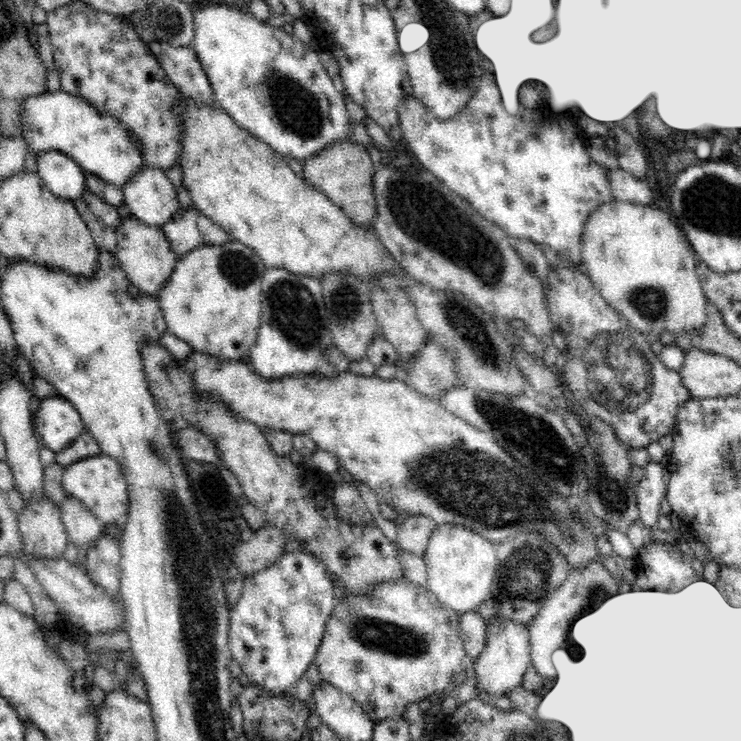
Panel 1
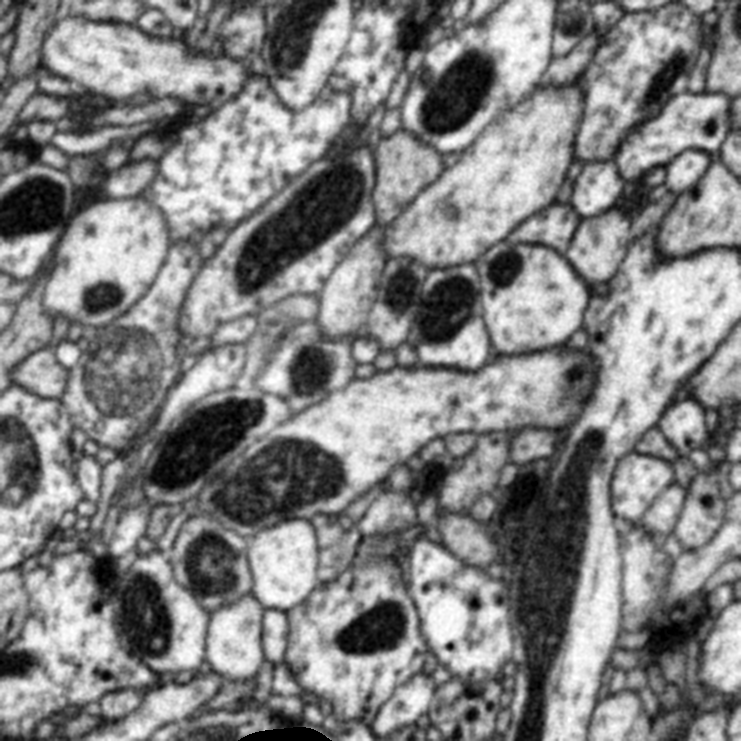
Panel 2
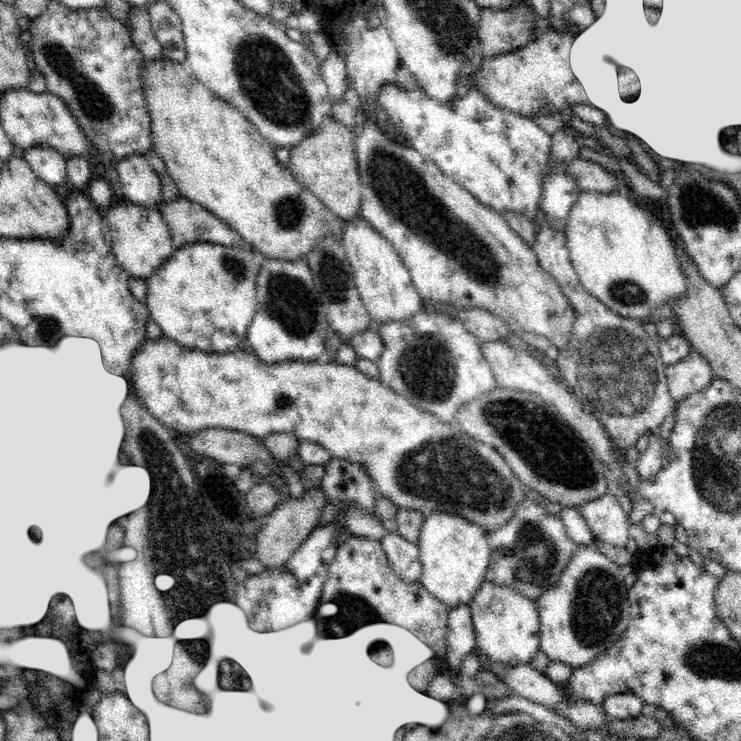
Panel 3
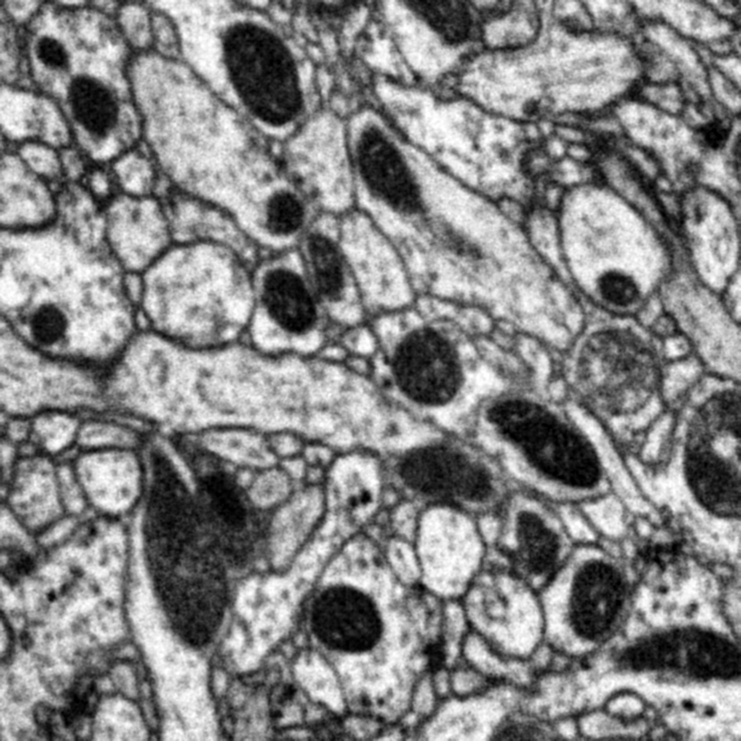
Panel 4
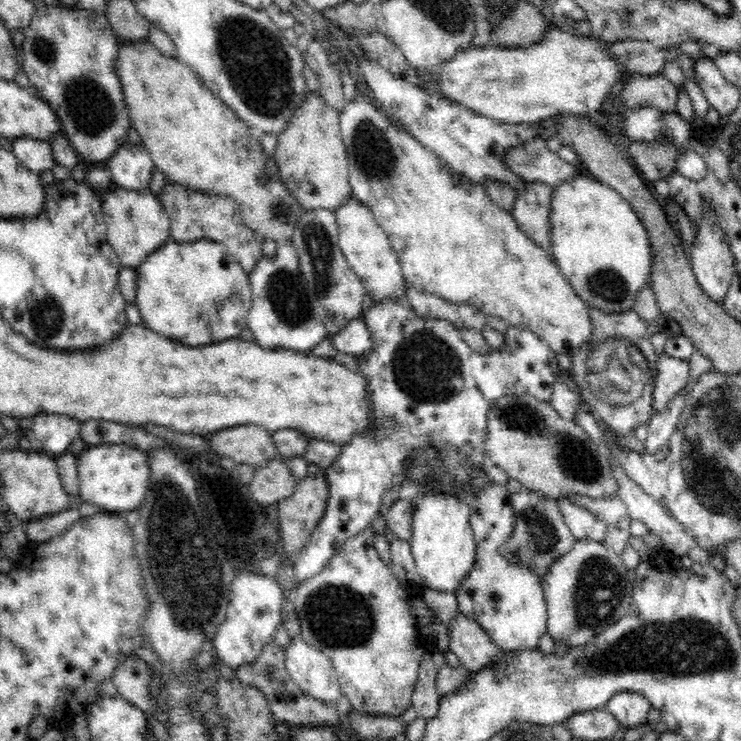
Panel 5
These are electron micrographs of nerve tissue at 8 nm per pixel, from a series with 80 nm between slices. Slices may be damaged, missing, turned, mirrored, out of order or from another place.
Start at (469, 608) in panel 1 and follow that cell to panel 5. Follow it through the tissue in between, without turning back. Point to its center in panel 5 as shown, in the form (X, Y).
(443, 543)

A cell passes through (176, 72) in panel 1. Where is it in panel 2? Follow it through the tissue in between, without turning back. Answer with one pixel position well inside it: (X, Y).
(562, 70)

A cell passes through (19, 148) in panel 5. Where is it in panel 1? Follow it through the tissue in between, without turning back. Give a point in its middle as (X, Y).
(66, 179)

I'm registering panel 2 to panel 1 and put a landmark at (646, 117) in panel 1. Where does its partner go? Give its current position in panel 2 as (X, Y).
(94, 117)

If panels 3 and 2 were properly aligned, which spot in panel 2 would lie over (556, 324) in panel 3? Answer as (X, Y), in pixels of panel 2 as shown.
(184, 324)

